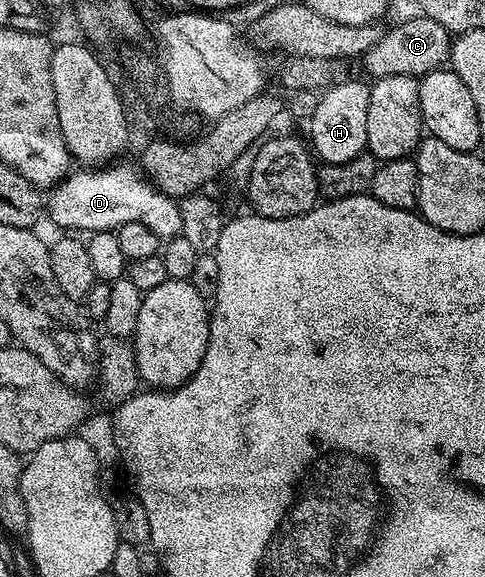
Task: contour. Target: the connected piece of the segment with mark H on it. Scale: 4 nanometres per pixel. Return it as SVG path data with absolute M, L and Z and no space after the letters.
M339 80L319 96L316 111L310 117L309 144L313 152L328 165L343 165L353 157L363 156L368 135L368 99L370 85L362 81Z

